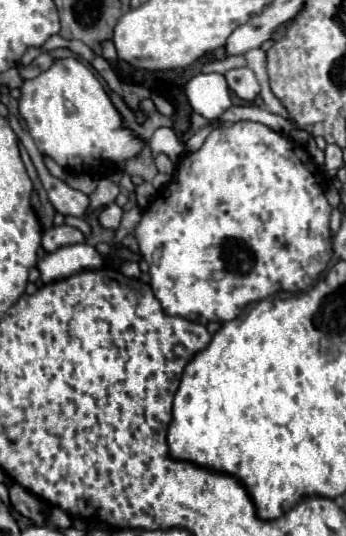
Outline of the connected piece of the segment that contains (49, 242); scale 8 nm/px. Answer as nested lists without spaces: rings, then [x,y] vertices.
[[[61,225],[61,227],[51,227],[43,233],[43,249],[47,253],[63,247],[63,245],[73,245],[77,241],[85,241],[83,233],[75,227],[69,225]]]

